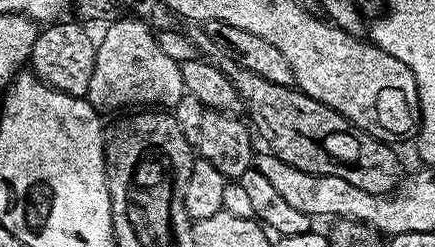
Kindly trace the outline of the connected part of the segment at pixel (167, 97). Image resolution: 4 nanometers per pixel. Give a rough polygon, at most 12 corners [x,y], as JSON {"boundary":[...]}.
{"boundary":[[121,16],[96,42],[88,103],[174,108],[180,63]]}

